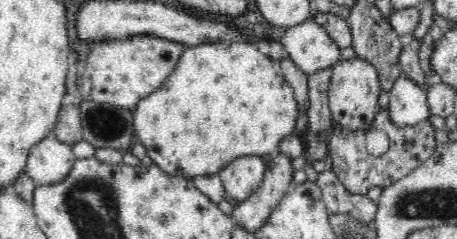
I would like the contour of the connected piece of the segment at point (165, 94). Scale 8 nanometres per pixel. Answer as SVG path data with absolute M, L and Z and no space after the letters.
M249 41L238 42L216 42L211 44L189 46L182 52L180 63L174 69L174 73L166 79L166 83L162 84L160 89L153 91L150 95L140 99L136 105L136 109L132 110L132 126L134 126L134 135L136 141L143 143L147 149L147 156L152 160L154 165L160 170L170 174L171 176L184 176L192 179L196 176L205 176L218 173L225 165L228 165L236 157L243 156L260 156L268 157L278 152L278 145L284 137L295 133L296 117L298 117L298 102L294 98L292 86L284 80L279 72L279 66L274 60L270 60L268 55L261 53L255 43Z

